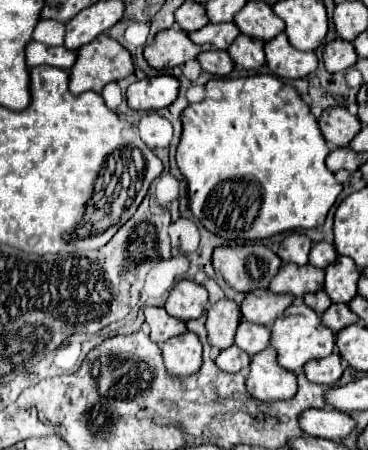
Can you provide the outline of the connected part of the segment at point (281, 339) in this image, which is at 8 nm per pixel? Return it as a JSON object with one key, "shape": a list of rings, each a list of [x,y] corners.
{"shape":[[[296,301],[289,306],[280,318],[276,318],[272,330],[272,338],[270,344],[276,348],[278,352],[278,362],[280,366],[288,368],[288,370],[300,370],[308,360],[316,360],[316,358],[324,358],[328,354],[332,354],[334,350],[334,332],[328,330],[320,316],[310,310],[303,301]]]}

